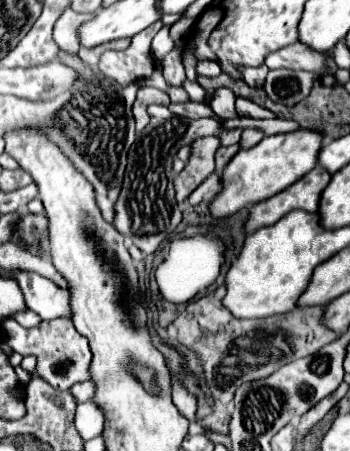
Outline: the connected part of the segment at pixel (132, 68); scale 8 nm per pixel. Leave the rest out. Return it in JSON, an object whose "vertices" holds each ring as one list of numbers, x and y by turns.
{"vertices":[[162,20,154,22,146,30,138,32,126,50,104,52,100,56,98,70,104,72,104,76,108,76,110,80,118,82,120,86,128,86,142,78,152,76,154,60,150,54,150,44,160,28,162,28]]}

